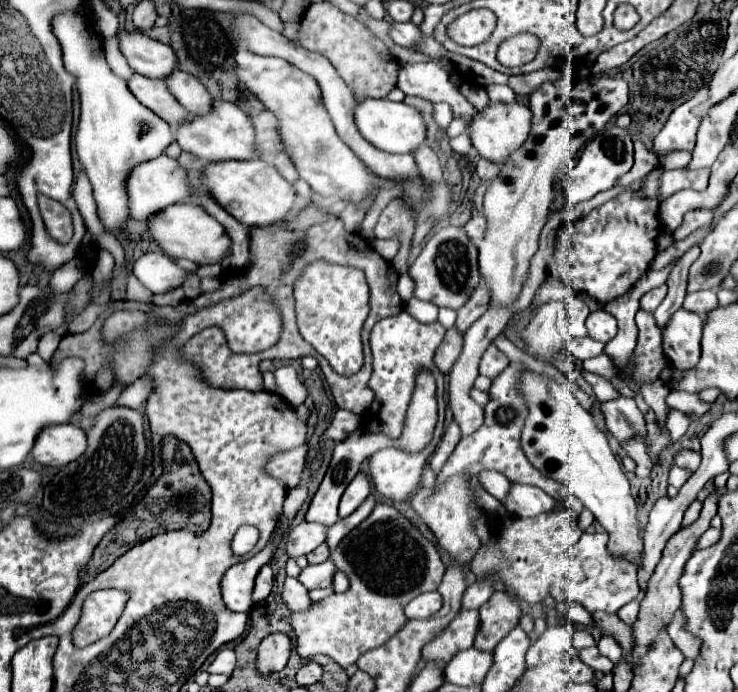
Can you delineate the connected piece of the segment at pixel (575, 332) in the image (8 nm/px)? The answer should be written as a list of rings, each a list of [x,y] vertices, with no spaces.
[[[571,295],[565,299],[567,303],[567,321],[569,321],[569,335],[573,339],[581,339],[587,337],[587,329],[585,329],[585,319],[589,315],[587,305],[583,303],[583,299],[579,295]]]

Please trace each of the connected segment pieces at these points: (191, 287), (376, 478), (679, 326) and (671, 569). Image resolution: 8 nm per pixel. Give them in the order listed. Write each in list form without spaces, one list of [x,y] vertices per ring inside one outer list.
[[[191,273],[187,279],[185,279],[185,283],[183,283],[183,291],[185,291],[185,297],[187,299],[195,299],[195,297],[199,297],[199,277],[195,275],[195,273]]]
[[[435,369],[435,379],[437,379],[437,397],[441,399],[441,425],[435,427],[435,439],[431,441],[431,445],[423,451],[423,453],[417,453],[415,457],[403,453],[401,449],[397,447],[387,447],[387,449],[381,449],[377,453],[373,453],[369,457],[369,479],[371,483],[375,485],[375,493],[385,499],[385,501],[391,501],[391,503],[399,503],[399,501],[407,501],[411,497],[411,493],[415,491],[415,487],[419,485],[421,481],[421,471],[423,471],[423,465],[427,463],[429,455],[435,451],[435,447],[439,445],[441,441],[441,435],[443,435],[443,421],[445,421],[445,401],[443,401],[443,379],[445,375]]]
[[[685,309],[675,311],[663,327],[663,351],[677,369],[683,371],[697,365],[701,355],[701,329],[703,317]]]
[[[709,495],[705,499],[705,507],[701,509],[699,519],[685,529],[679,529],[675,533],[675,537],[671,537],[671,541],[667,541],[667,547],[663,549],[663,557],[653,573],[653,577],[649,579],[649,589],[641,601],[641,611],[639,611],[639,621],[633,625],[635,629],[635,637],[639,639],[639,645],[635,647],[635,657],[641,657],[643,653],[647,653],[647,645],[651,645],[651,637],[655,637],[655,629],[659,629],[659,625],[667,627],[671,621],[671,613],[675,613],[675,609],[679,609],[681,605],[681,589],[679,589],[679,577],[683,575],[685,563],[689,561],[691,553],[697,549],[697,541],[699,537],[709,529],[711,519],[717,515],[717,497]]]

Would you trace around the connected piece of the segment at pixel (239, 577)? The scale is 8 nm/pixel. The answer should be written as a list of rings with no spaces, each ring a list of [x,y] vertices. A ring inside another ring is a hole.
[[[269,541],[269,545],[263,551],[259,551],[259,555],[227,569],[227,573],[221,581],[221,593],[223,593],[225,605],[231,611],[249,613],[253,609],[253,599],[251,599],[253,581],[261,569],[261,565],[273,557],[273,551],[275,551],[275,545],[273,545],[273,541]]]

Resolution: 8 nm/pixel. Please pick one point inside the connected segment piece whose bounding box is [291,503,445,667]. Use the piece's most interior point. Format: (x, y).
(388, 562)

